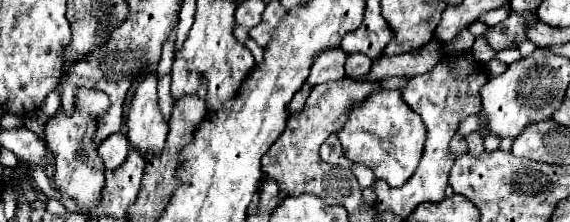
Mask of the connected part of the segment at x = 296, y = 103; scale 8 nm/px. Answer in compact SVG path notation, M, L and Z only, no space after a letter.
M304 84L303 87L294 95L289 104L288 111L291 113L298 113L304 107L305 101L311 92L311 87Z

